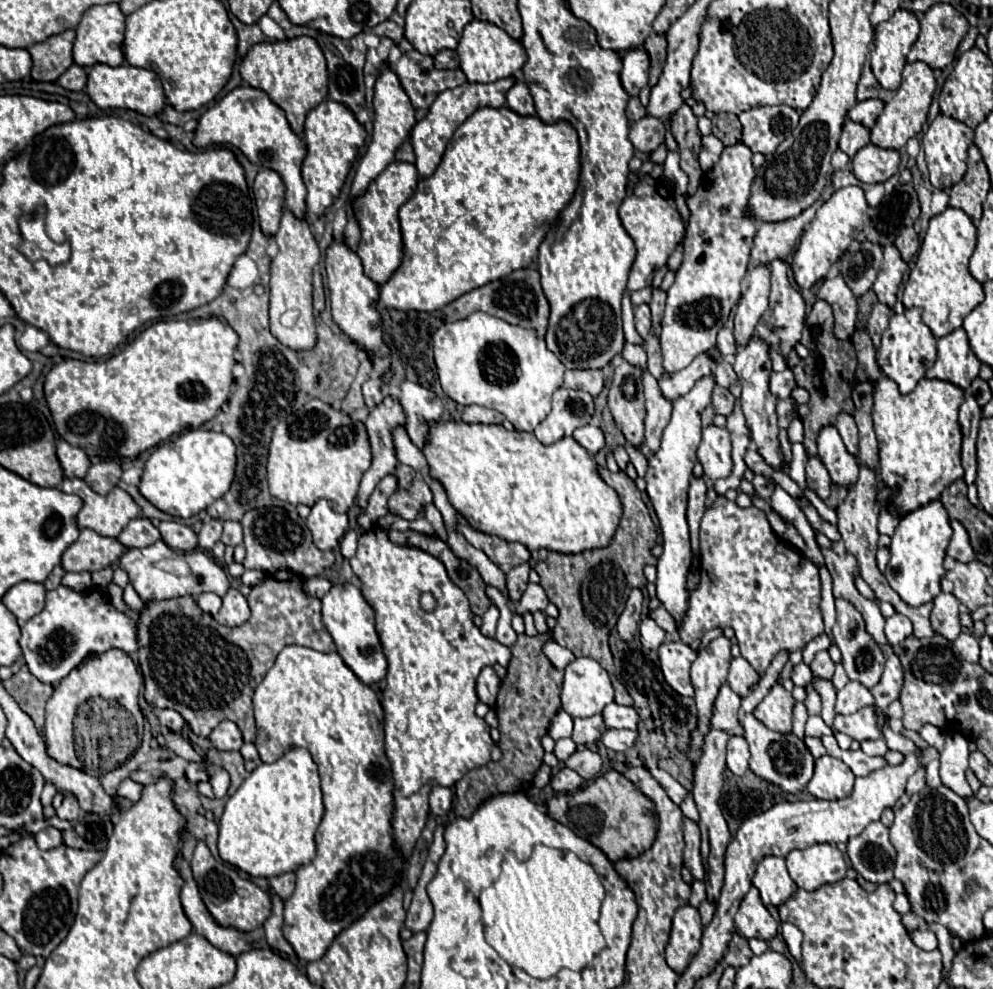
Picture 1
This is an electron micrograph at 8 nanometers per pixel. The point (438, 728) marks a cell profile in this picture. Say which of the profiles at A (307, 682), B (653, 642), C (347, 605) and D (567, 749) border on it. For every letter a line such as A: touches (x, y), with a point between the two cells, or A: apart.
A: touches (392, 781)
B: apart
C: touches (375, 629)
D: apart

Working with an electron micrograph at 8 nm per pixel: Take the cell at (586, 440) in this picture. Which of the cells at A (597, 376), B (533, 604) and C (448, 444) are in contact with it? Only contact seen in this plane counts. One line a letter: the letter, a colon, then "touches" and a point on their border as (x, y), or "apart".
A: apart
B: apart
C: touches (582, 446)

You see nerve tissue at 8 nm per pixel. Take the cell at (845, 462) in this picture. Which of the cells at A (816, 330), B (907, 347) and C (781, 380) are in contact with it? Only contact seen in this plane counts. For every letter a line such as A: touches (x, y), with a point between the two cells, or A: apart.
A: touches (817, 435)
B: apart
C: apart

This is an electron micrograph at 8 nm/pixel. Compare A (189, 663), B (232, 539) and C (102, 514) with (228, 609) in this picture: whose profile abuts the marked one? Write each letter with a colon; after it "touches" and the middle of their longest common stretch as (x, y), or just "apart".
A: touches (237, 625)
B: apart
C: apart

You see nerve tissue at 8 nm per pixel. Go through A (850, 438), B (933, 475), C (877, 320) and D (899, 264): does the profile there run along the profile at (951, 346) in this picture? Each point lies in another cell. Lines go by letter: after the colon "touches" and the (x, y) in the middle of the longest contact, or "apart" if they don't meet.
A: apart
B: touches (946, 381)
C: apart
D: apart

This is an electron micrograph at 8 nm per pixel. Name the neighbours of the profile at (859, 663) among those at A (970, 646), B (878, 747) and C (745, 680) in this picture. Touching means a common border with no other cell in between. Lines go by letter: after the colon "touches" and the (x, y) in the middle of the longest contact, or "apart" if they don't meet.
A: apart
B: apart
C: apart

